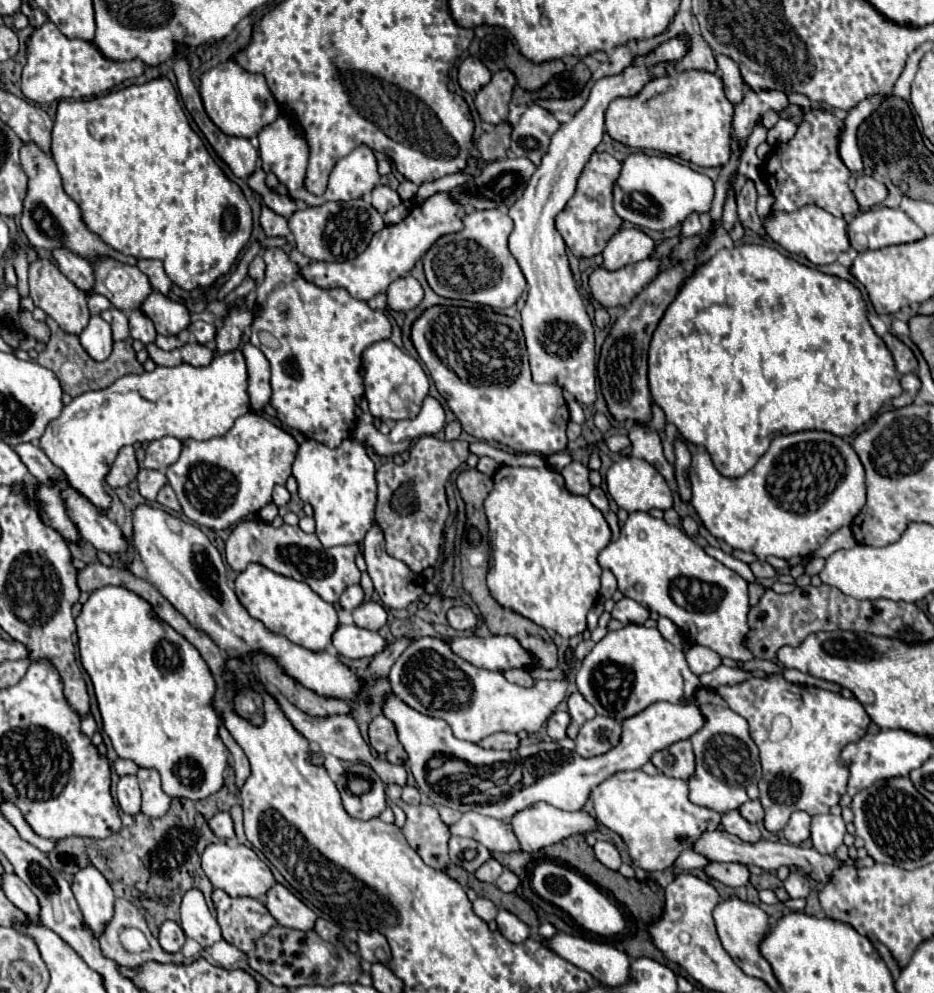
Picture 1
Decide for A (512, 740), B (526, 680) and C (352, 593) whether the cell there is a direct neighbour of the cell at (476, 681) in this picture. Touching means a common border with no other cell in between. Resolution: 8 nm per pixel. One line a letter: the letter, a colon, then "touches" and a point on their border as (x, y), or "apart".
A: touches (498, 732)
B: touches (517, 684)
C: apart

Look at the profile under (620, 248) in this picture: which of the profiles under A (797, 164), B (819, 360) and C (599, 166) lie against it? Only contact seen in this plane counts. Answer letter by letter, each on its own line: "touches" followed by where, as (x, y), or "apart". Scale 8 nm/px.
A: apart
B: apart
C: touches (610, 239)

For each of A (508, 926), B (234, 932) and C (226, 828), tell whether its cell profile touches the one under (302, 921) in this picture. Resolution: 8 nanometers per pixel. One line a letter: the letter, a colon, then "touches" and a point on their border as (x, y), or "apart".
A: apart
B: touches (269, 912)
C: apart

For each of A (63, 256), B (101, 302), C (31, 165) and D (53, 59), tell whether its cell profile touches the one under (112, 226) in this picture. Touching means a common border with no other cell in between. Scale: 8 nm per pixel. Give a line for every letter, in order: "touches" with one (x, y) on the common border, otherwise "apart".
A: apart
B: apart
C: touches (81, 212)
D: touches (116, 88)

